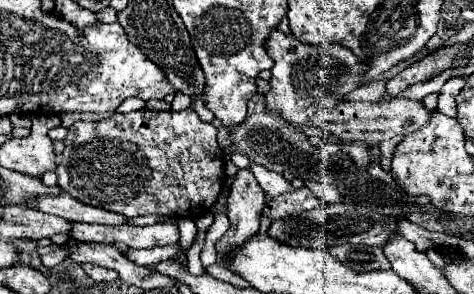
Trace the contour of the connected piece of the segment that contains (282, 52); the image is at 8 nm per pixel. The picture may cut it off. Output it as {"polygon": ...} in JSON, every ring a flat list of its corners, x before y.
{"polygon":[[275,28,269,40,265,40,265,50,275,62,269,80,271,90,265,94,267,110,277,112,295,126,313,126,311,116,317,110,335,108,335,104,345,102,345,96,365,82,367,66,341,44,319,48,315,44,303,44,295,40,293,34,285,34]]}

